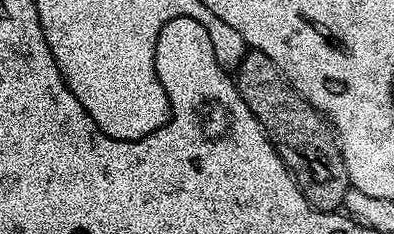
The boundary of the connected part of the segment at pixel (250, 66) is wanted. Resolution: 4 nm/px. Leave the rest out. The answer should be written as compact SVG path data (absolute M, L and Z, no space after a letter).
M251 49L243 54L241 63L234 70L233 80L241 99L245 99L245 107L253 111L257 123L261 123L267 132L271 146L283 161L282 168L289 170L299 185L299 194L323 213L336 212L351 188L351 180L327 118L289 84L273 59L261 51Z

